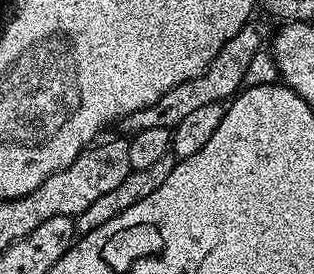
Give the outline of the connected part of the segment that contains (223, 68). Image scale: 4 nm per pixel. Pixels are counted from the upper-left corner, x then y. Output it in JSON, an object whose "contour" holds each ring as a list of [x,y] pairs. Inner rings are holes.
{"contour":[[[256,22],[245,24],[243,30],[239,34],[235,34],[235,38],[231,38],[231,42],[227,42],[227,46],[223,46],[223,50],[219,50],[217,57],[198,76],[187,82],[179,82],[179,86],[167,90],[167,94],[151,107],[145,107],[141,111],[135,111],[129,116],[122,117],[119,122],[119,129],[122,130],[120,133],[130,136],[138,133],[139,130],[158,126],[171,130],[175,126],[179,126],[179,122],[183,122],[183,118],[190,116],[196,109],[220,104],[236,96],[245,81],[247,66],[251,62],[251,58],[255,58],[255,54],[262,51],[264,44],[261,43],[264,40],[266,43],[267,32],[265,36],[264,30]]]}

